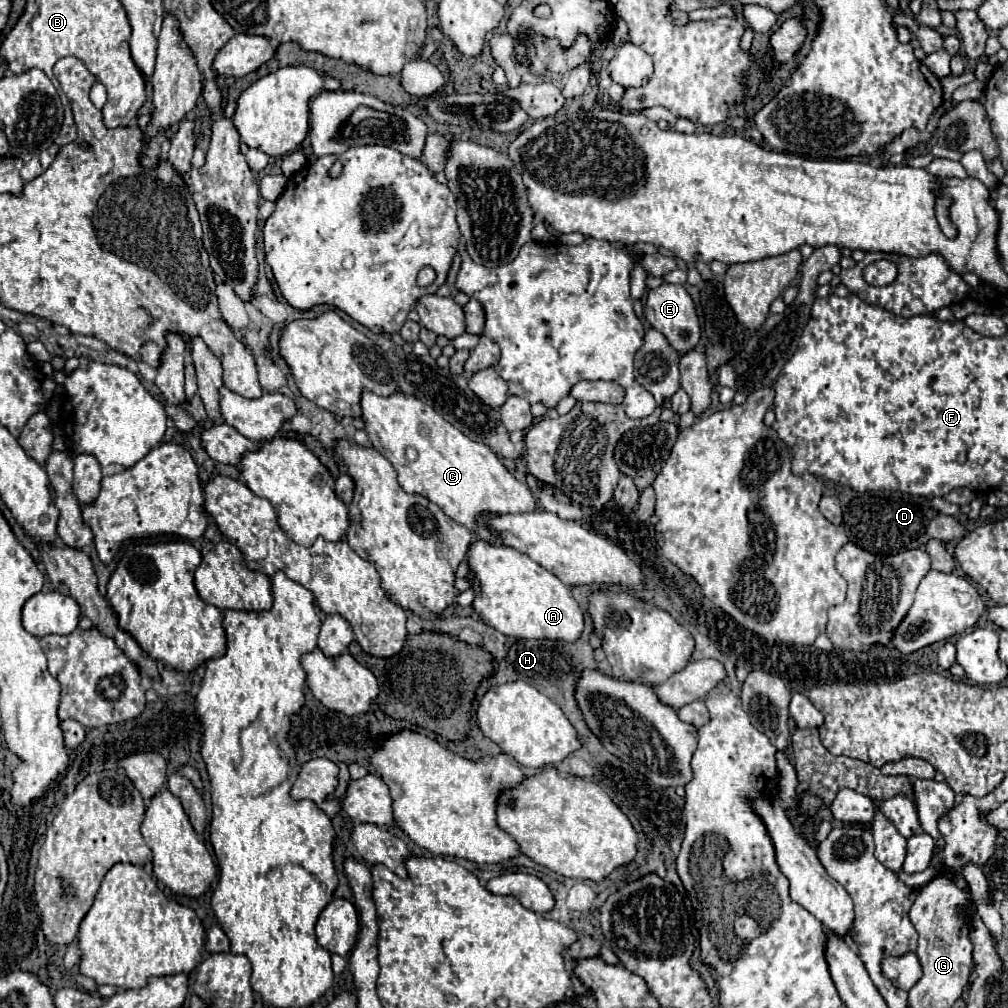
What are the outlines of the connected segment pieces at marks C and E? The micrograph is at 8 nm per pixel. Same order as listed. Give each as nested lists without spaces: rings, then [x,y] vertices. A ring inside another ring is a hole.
[[[363,389],[361,393],[361,419],[365,423],[365,433],[371,441],[371,445],[379,449],[379,453],[383,453],[395,467],[397,477],[399,477],[399,485],[407,491],[407,493],[419,493],[427,499],[431,499],[433,503],[437,503],[451,519],[455,519],[461,525],[467,525],[469,531],[477,533],[477,537],[483,537],[483,541],[499,541],[497,533],[491,533],[489,529],[483,529],[483,525],[477,523],[477,519],[481,517],[481,511],[491,511],[491,513],[525,513],[535,509],[537,501],[531,495],[531,491],[527,489],[525,483],[519,483],[499,461],[499,457],[483,443],[475,443],[469,437],[465,437],[459,429],[455,429],[449,421],[445,421],[435,409],[431,409],[429,405],[425,405],[421,399],[413,397],[413,395],[405,395],[401,391],[395,391],[389,397],[383,395],[375,395],[367,389]],[[413,447],[417,451],[417,459],[415,461],[407,461],[405,451]]]
[[[663,283],[655,289],[649,289],[647,303],[645,303],[645,319],[651,323],[651,327],[659,329],[679,353],[687,353],[695,349],[699,343],[701,329],[699,329],[699,319],[695,313],[695,303],[683,285]]]

